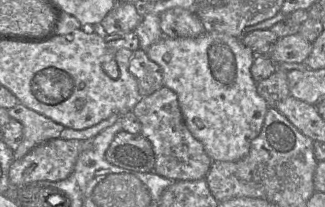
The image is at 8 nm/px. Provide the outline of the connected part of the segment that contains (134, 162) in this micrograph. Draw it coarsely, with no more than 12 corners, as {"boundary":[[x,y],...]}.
{"boundary":[[118,132],[105,157],[115,166],[154,171],[152,144]]}

